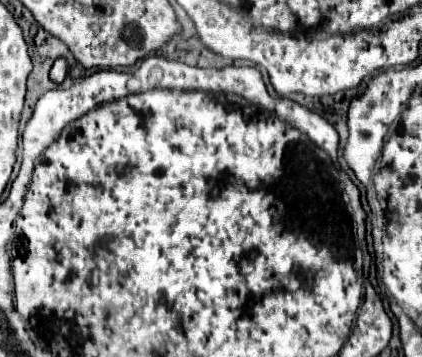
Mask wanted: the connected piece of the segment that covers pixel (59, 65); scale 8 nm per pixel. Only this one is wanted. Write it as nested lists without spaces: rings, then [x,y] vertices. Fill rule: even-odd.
[[[57,59],[53,63],[53,69],[49,73],[49,79],[55,81],[55,83],[63,83],[65,77],[67,77],[67,63],[65,63],[65,59]]]

